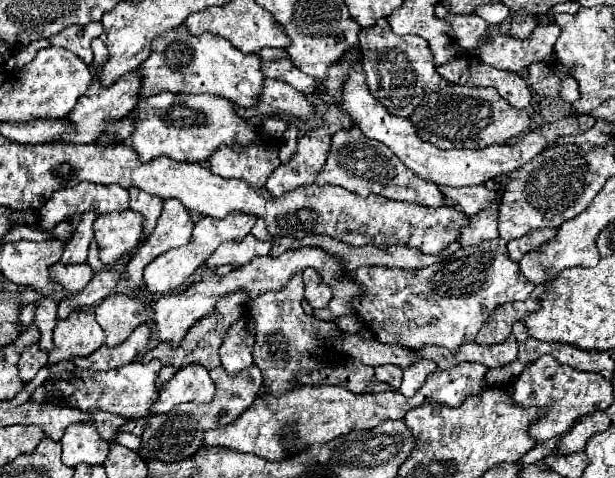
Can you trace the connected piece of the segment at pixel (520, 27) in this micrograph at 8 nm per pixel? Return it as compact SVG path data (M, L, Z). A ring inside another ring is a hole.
M515 17L513 25L511 25L511 37L527 39L531 35L531 31L535 29L535 25L537 25L535 17Z

